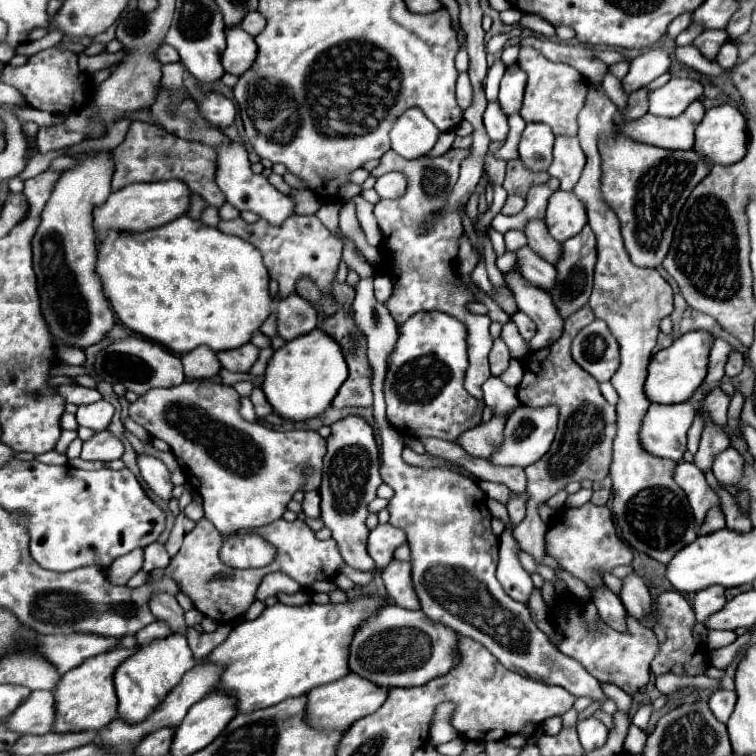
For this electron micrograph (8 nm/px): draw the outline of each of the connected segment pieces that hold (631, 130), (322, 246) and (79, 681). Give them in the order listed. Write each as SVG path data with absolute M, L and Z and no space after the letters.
M694 101L678 117L654 117L646 113L636 121L626 123L622 131L640 143L664 149L692 149L694 129L702 121L704 113L706 107L702 105L702 101Z
M292 215L292 219L286 219L282 225L270 225L264 223L264 219L246 223L238 217L232 221L220 221L218 229L228 235L236 235L260 249L270 277L280 285L280 299L296 293L296 281L300 277L308 277L322 291L320 301L316 303L316 311L322 315L334 315L334 311L338 311L332 297L332 283L336 281L336 271L342 257L342 239L334 237L316 215Z
M138 647L132 649L112 649L108 653L86 659L82 665L74 667L66 675L62 675L54 697L56 697L56 723L54 731L102 731L116 717L116 691L114 691L114 671L116 667L134 655Z

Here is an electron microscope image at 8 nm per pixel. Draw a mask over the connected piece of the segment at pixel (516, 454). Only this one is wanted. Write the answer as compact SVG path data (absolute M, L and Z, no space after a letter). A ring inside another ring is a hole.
M520 405L508 417L506 429L504 429L504 441L500 443L498 451L494 451L494 455L490 455L488 461L494 465L502 465L502 467L528 467L532 463L536 463L550 449L550 445L554 441L556 425L558 425L558 407L548 405L542 409L534 409L534 407Z

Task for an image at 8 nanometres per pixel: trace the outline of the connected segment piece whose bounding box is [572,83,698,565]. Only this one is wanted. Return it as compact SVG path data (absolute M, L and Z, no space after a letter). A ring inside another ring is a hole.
M590 83L586 103L578 115L578 139L586 155L586 167L572 191L584 203L588 213L588 225L592 227L594 235L598 235L596 237L598 263L596 263L590 307L596 319L606 321L606 325L610 327L612 335L618 339L620 345L620 367L610 379L610 383L620 395L620 401L616 403L618 433L614 439L614 463L610 467L612 491L614 491L612 513L618 519L622 537L632 549L646 553L648 557L666 565L682 547L686 547L698 537L694 515L686 499L686 493L676 485L672 477L676 461L652 457L650 453L642 451L638 443L638 429L642 417L652 405L644 393L644 381L660 333L658 323L662 317L672 313L672 287L660 277L656 269L638 267L630 261L622 241L620 221L614 215L614 211L610 211L610 207L602 201L602 193L600 193L602 169L600 169L598 139L600 135L614 131L612 117L616 115L616 111L618 111L616 105L608 99L602 85Z

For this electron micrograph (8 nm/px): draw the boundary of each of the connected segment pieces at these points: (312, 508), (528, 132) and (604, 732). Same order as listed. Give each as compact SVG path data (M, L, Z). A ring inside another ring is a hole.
M310 491L310 493L304 495L302 511L306 513L306 517L318 517L320 515L320 495L318 495L318 491Z
M528 123L520 141L520 159L530 171L546 171L552 163L554 133L546 123Z
M590 717L590 719L584 719L584 721L578 721L578 739L582 743L582 747L586 751L592 751L592 749L600 749L606 739L608 739L608 729L602 721Z

